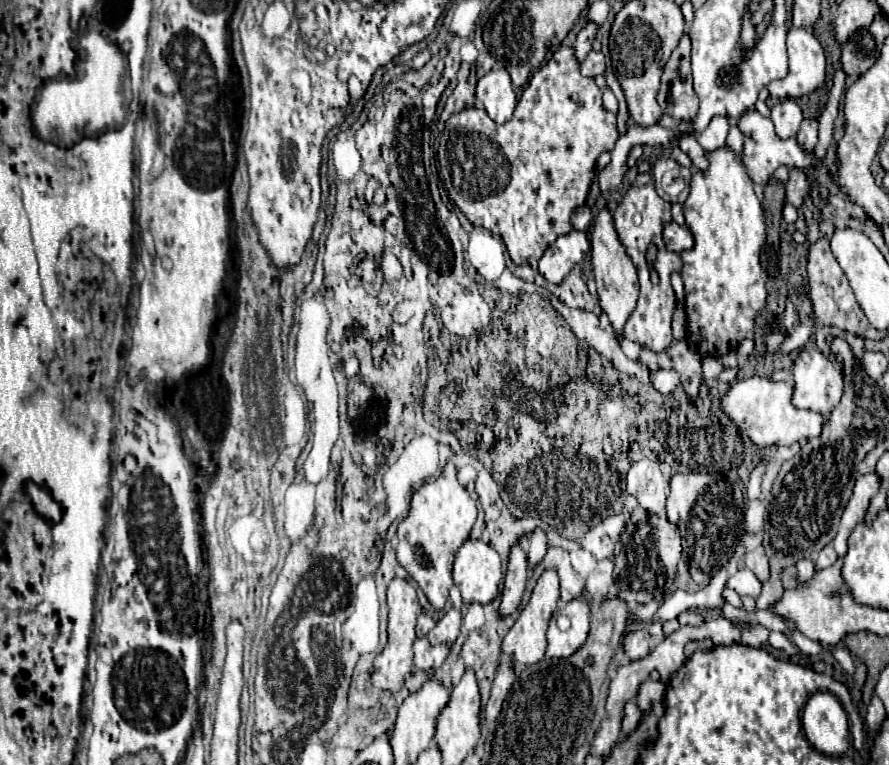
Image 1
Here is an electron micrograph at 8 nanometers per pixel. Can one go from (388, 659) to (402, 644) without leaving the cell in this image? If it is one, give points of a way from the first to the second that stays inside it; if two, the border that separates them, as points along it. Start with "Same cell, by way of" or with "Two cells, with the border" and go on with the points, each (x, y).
Same cell, by way of (398, 655)

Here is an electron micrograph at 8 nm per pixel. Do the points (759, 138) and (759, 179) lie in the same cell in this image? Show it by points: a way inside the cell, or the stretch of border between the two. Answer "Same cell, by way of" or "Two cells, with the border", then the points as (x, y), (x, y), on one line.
Same cell, by way of (764, 151)

